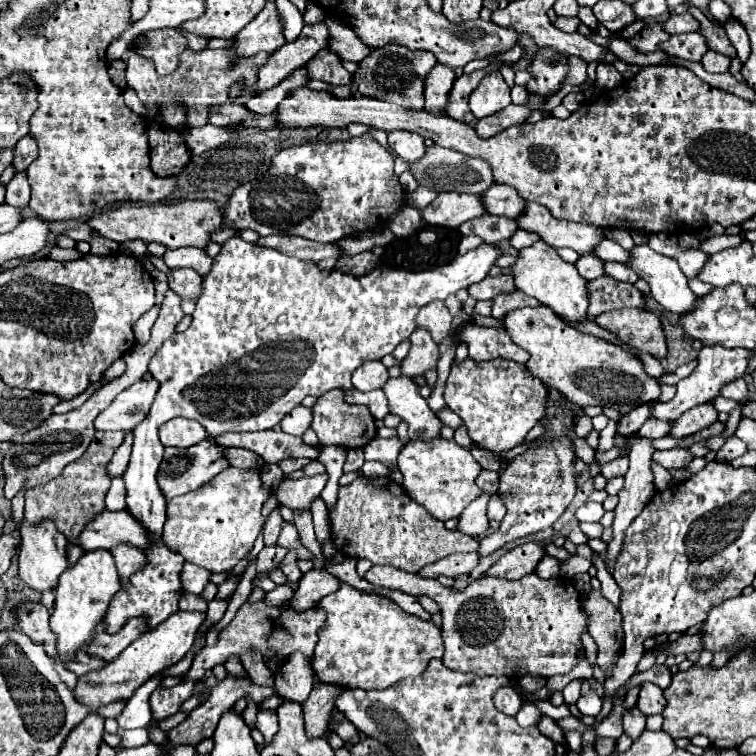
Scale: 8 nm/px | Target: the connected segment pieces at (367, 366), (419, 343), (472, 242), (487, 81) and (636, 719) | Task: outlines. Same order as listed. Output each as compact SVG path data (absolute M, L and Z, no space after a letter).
M364 362L360 368L356 368L356 372L352 374L352 384L354 388L358 388L360 392L370 392L376 388L382 388L382 384L388 380L388 372L386 366L382 362Z
M416 328L410 336L412 348L408 356L402 360L402 374L404 376L422 376L426 370L434 368L438 362L438 346L432 340L430 332L424 328Z
M478 236L462 237L458 245L458 254L464 255L464 252L474 250L478 244L480 244L480 246L484 244L484 240L482 240L482 238L478 238Z
M498 70L484 76L470 96L470 110L480 120L492 116L510 104L510 86Z
M636 706L624 712L624 732L632 740L636 740L644 732L644 726L646 726L646 716Z

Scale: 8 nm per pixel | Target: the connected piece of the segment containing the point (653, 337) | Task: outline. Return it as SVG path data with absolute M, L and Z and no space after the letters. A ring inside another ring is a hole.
M622 308L604 312L594 322L638 352L648 352L656 358L666 356L666 338L658 314L646 312L644 308Z

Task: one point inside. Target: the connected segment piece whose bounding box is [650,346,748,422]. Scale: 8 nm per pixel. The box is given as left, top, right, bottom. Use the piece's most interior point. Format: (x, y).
(717, 365)

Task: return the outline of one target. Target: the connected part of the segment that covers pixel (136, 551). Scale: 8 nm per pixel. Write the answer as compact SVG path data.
M118 544L114 546L112 550L112 556L114 556L114 562L116 562L116 568L120 572L122 578L128 578L132 576L132 572L140 570L144 566L144 554L140 548L136 546L130 546L130 544Z

